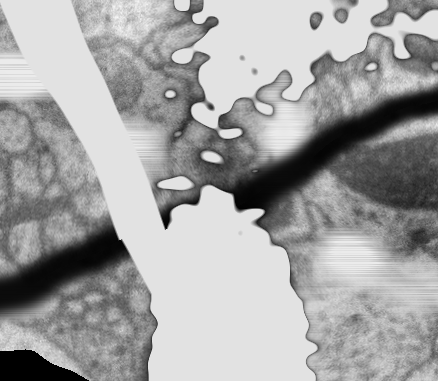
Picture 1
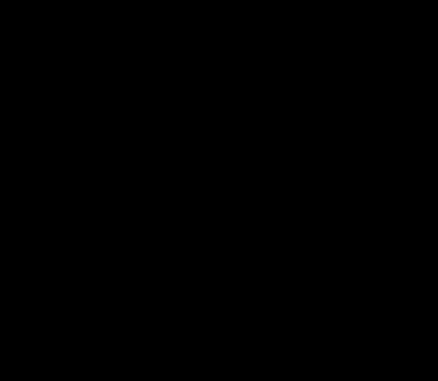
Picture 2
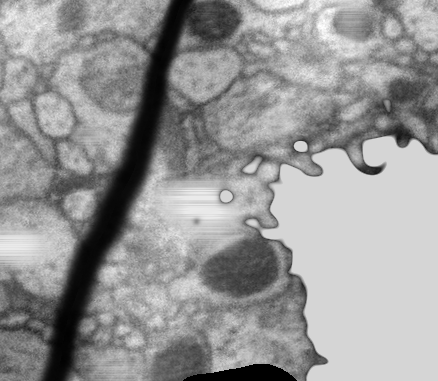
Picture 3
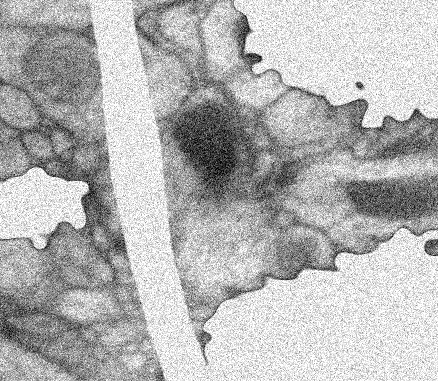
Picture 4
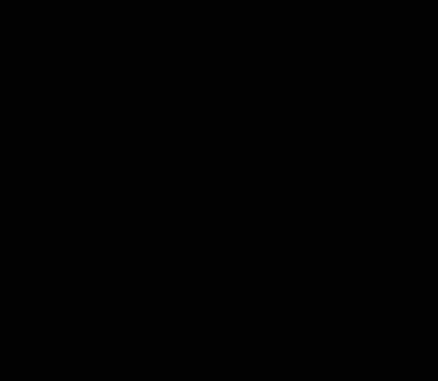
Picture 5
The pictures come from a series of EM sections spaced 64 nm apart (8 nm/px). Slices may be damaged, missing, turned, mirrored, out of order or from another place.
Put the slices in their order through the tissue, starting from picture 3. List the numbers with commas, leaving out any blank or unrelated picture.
3, 1, 4

